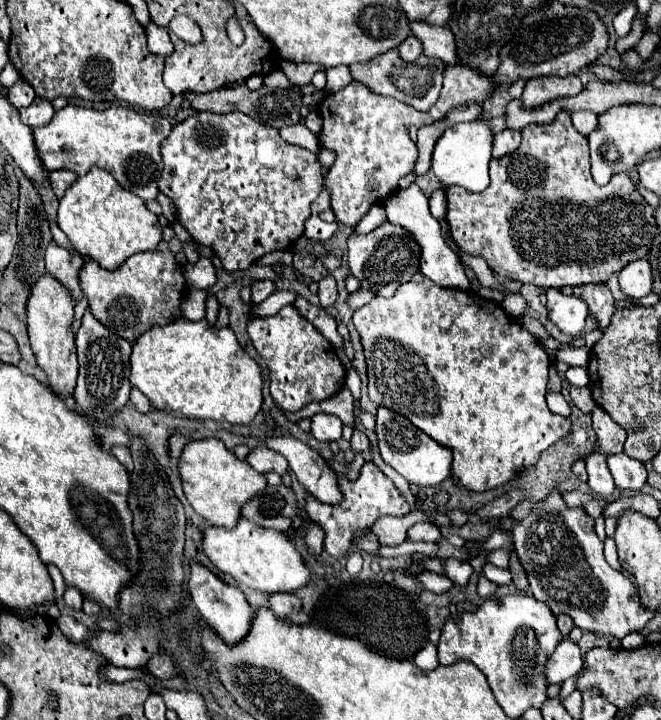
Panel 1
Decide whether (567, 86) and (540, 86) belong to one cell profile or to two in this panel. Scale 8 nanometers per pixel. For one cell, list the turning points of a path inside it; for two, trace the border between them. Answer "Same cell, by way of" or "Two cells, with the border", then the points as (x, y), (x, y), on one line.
Same cell, by way of (550, 95)

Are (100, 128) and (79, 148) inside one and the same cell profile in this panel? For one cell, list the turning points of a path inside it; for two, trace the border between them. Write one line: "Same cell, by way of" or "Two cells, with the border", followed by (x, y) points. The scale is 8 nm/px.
Same cell, by way of (82, 146)

